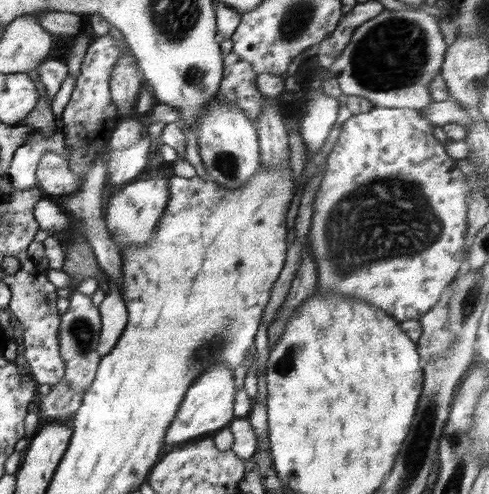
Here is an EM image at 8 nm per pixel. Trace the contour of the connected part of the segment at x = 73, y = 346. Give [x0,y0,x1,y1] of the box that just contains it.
[58,289,101,389]

